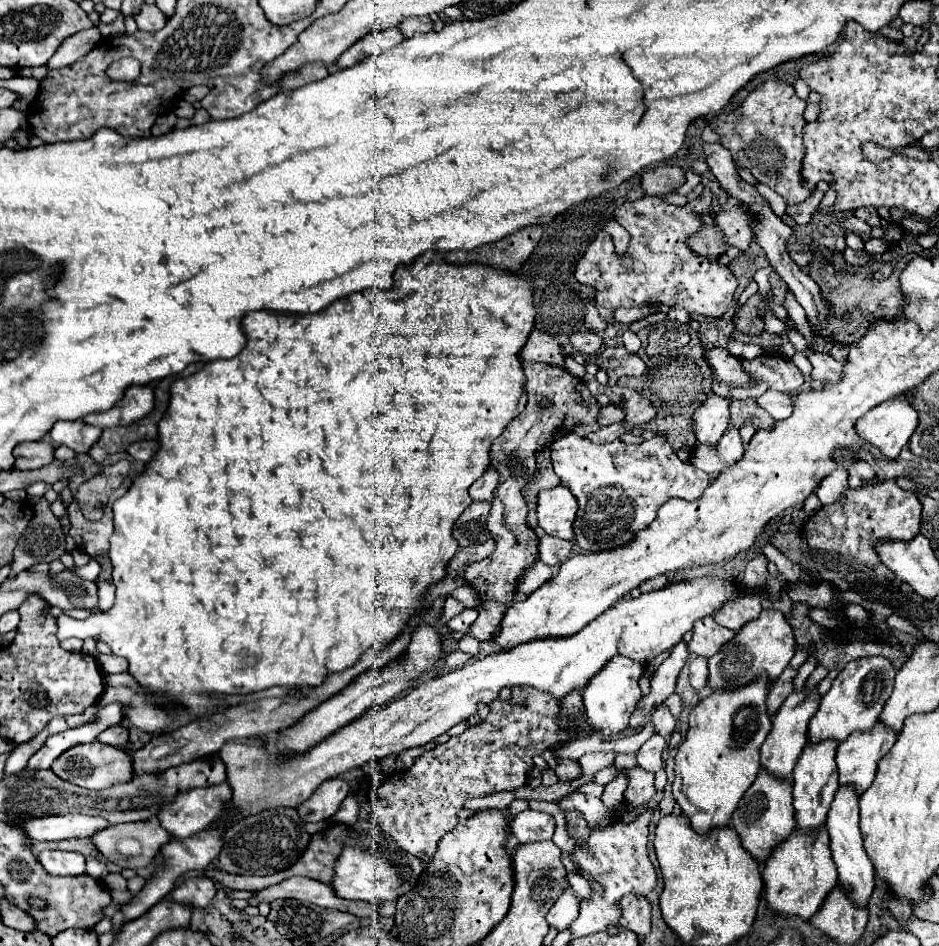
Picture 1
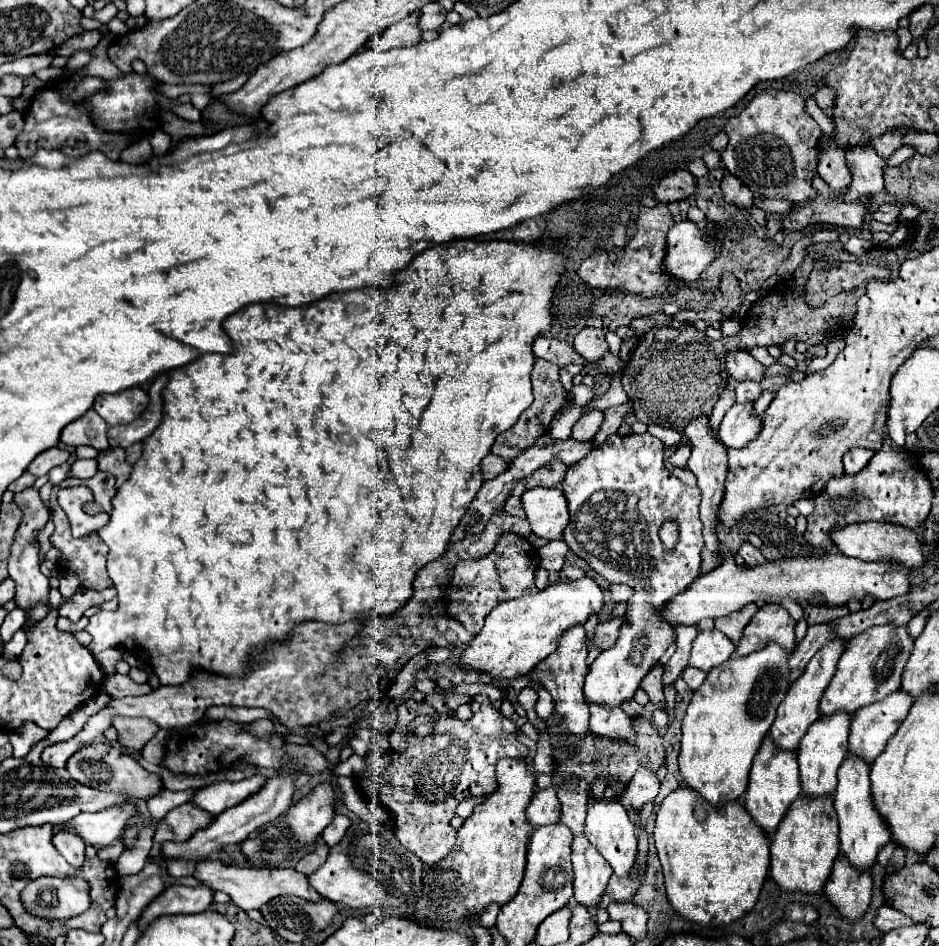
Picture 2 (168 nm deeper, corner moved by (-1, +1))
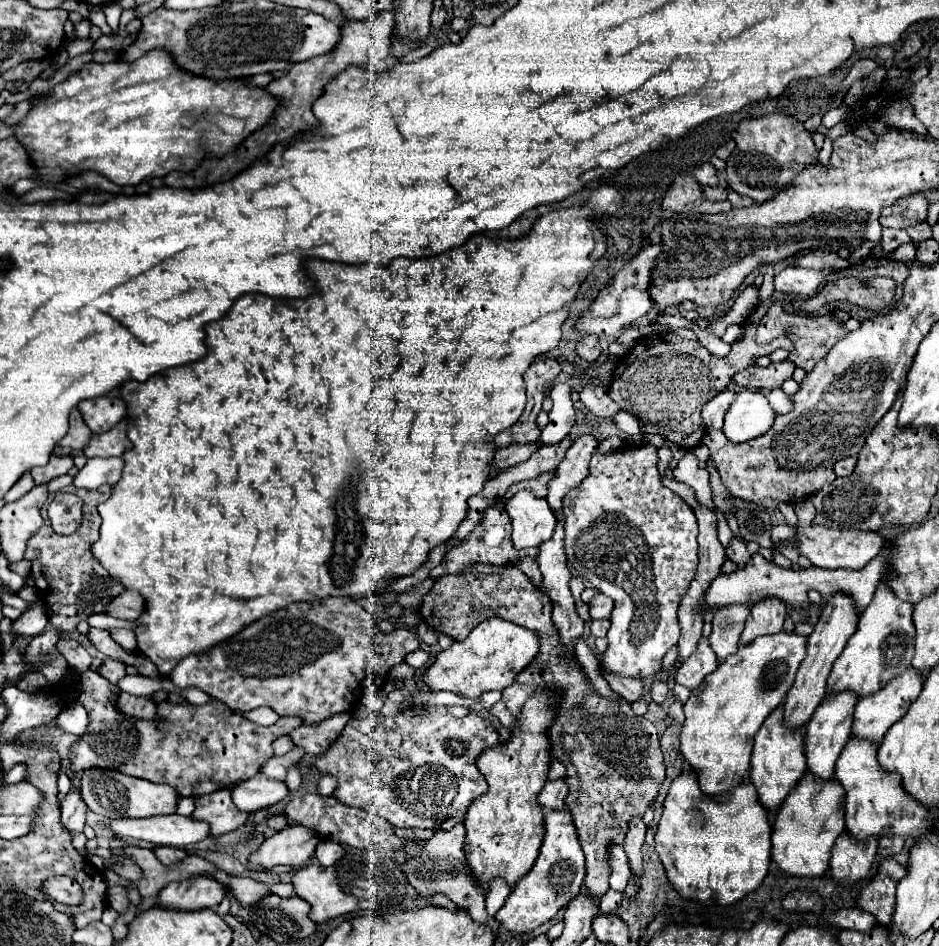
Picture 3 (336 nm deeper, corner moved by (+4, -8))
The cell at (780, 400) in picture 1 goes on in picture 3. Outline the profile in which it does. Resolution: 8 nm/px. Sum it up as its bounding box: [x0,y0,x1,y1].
[702,391,736,429]

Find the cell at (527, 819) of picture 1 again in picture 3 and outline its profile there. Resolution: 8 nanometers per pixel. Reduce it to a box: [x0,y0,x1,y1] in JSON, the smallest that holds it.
[538,779,566,813]

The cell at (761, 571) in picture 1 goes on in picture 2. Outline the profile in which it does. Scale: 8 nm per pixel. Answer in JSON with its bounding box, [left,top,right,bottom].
[737,542,765,566]

